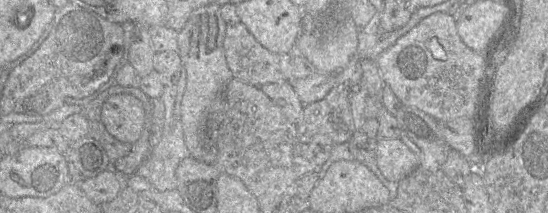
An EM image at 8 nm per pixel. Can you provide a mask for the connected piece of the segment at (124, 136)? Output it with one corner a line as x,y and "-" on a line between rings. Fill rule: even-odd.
131,94
112,95
103,104
102,122
114,138
134,144
145,126
143,103

